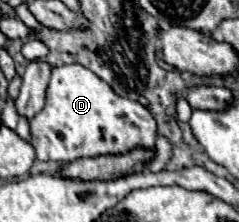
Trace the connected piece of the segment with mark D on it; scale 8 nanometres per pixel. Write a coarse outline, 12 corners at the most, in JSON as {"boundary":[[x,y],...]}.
{"boundary":[[86,66],[52,70],[38,160],[154,150],[146,106]]}

